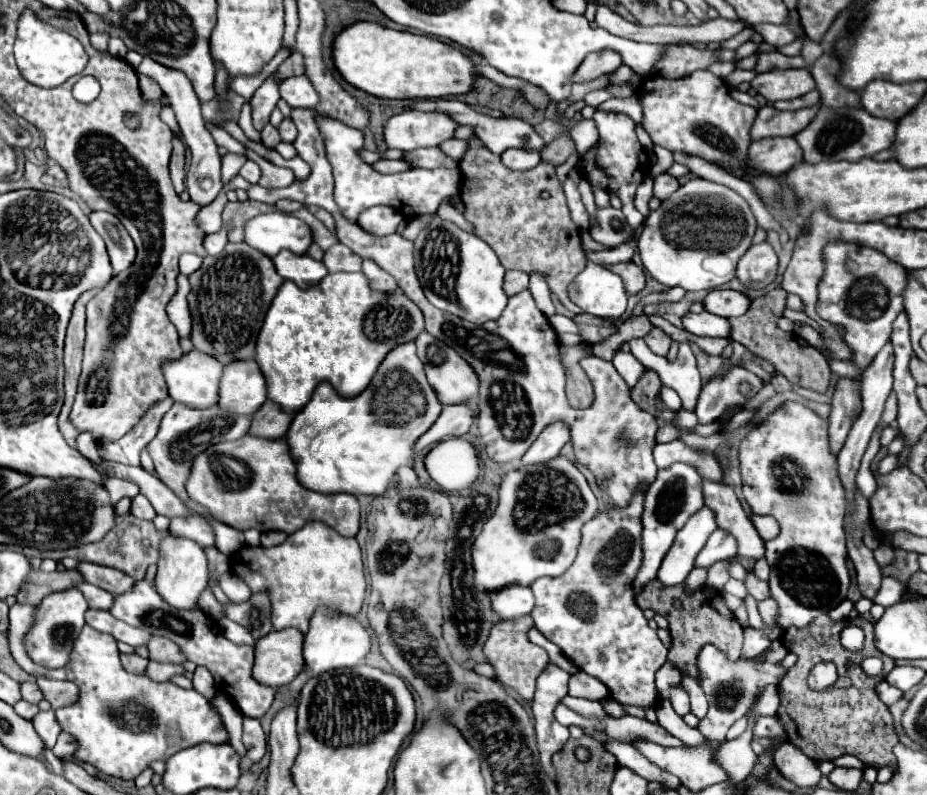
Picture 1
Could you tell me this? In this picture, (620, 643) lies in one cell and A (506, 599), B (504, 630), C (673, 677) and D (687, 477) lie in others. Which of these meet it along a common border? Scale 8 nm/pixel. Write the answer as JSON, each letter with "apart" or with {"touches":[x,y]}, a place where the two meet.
{"A":{"touches":[534,599]},"B":{"touches":[532,619]},"C":{"touches":[654,679]},"D":{"touches":[641,540]}}

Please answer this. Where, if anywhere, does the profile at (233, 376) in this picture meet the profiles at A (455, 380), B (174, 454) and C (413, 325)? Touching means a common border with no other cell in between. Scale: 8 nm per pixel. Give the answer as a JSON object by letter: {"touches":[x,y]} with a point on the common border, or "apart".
{"A":"apart","B":{"touches":[230,412]},"C":{"touches":[263,376]}}

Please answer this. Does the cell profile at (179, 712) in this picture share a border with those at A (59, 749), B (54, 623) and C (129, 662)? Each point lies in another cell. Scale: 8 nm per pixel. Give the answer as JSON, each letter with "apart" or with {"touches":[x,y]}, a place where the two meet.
{"A":{"touches":[74,739]},"B":{"touches":[39,663]},"C":{"touches":[128,670]}}

